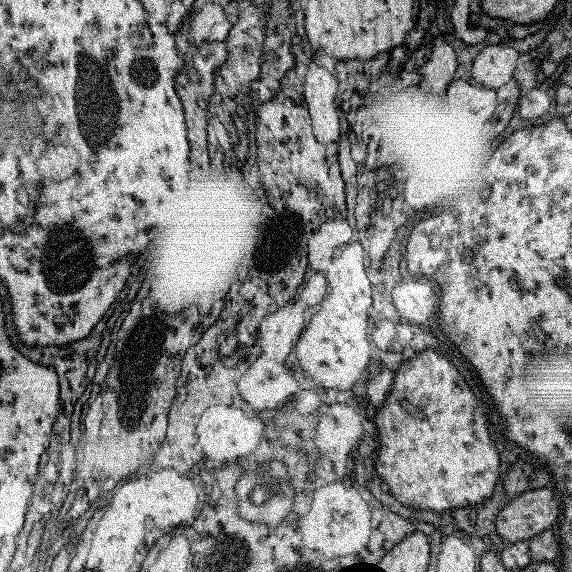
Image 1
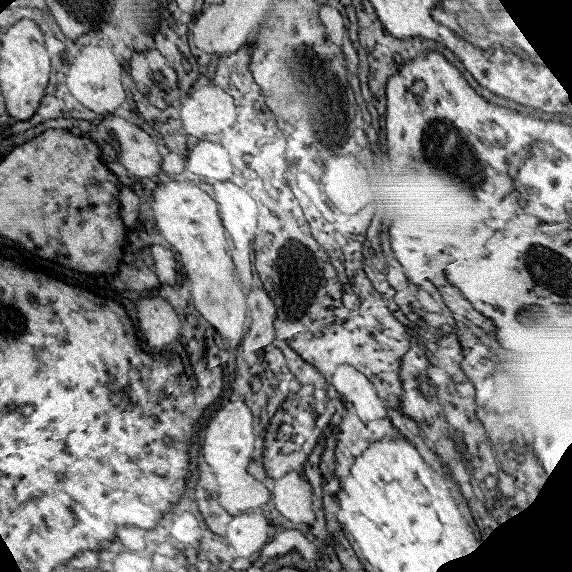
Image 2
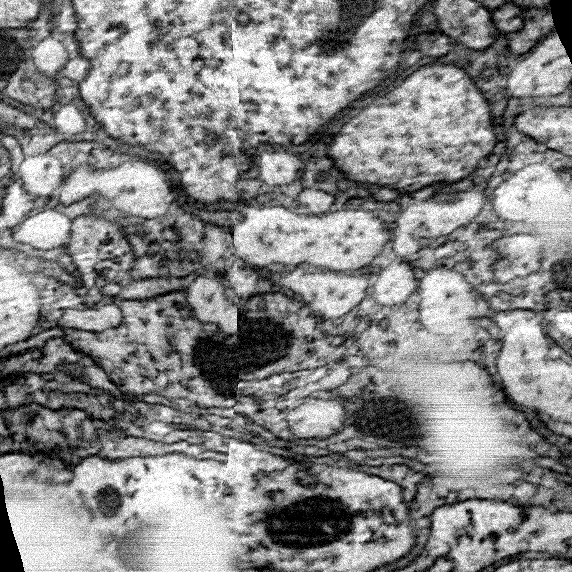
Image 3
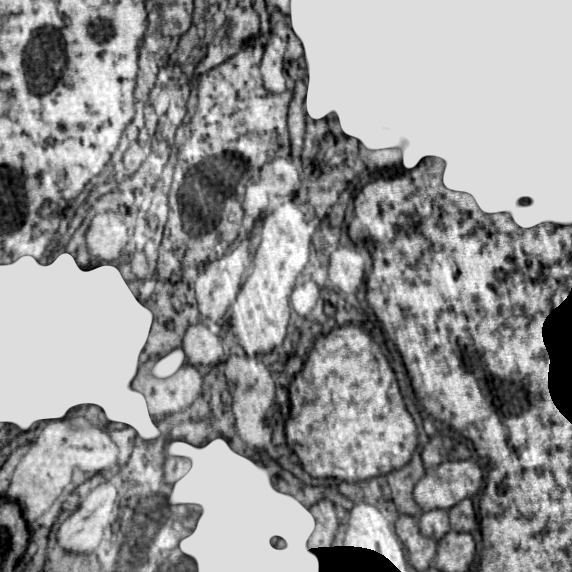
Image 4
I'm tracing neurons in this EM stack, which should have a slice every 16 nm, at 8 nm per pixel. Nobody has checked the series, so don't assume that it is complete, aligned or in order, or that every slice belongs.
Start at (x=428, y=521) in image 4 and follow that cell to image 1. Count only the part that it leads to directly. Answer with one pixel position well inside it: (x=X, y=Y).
(x=518, y=557)

